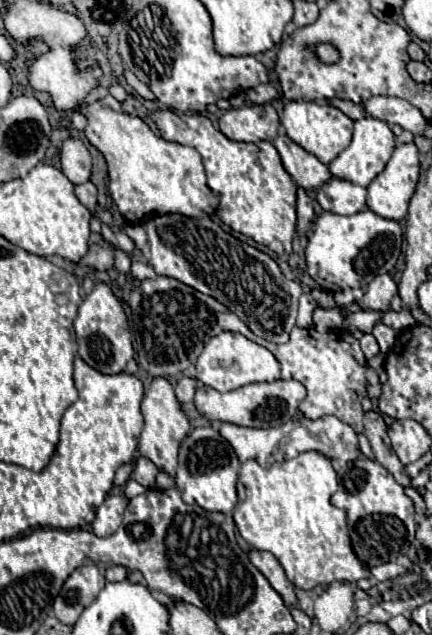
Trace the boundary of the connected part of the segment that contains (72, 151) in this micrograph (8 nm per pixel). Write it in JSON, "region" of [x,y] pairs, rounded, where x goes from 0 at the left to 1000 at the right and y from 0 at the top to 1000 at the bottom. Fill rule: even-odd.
{"region":[[[155,216],[141,228],[137,247],[141,247],[141,269],[169,291],[183,291],[211,282],[215,250],[192,219]]]}

